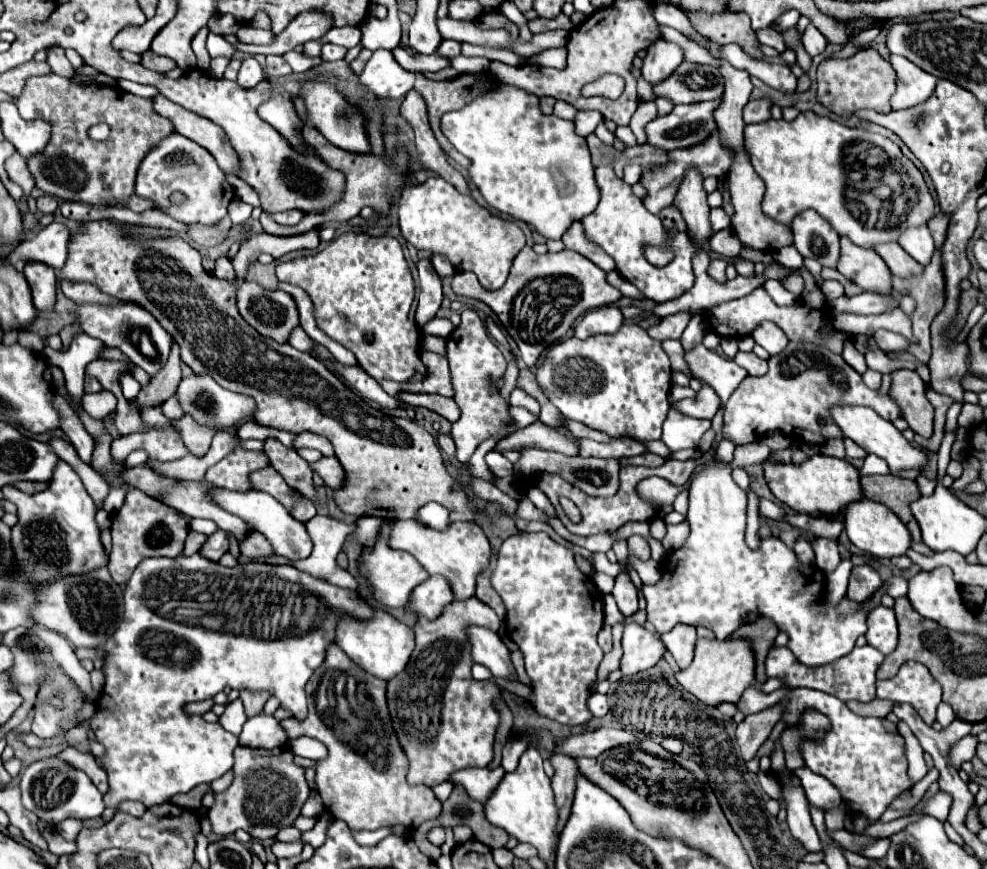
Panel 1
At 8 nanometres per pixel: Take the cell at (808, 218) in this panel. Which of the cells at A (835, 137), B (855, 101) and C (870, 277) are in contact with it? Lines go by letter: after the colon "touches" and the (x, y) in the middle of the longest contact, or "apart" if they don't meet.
A: touches (821, 216)
B: apart
C: touches (839, 253)

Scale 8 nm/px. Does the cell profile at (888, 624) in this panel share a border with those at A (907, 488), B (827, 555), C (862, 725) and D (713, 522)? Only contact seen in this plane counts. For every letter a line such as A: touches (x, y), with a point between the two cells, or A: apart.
A: apart
B: apart
C: apart
D: touches (866, 624)

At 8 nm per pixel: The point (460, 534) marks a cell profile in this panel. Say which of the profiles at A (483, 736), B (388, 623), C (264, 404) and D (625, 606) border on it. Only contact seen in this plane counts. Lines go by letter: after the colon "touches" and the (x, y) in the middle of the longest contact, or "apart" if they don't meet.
A: touches (464, 599)
B: apart
C: touches (402, 518)
D: apart

